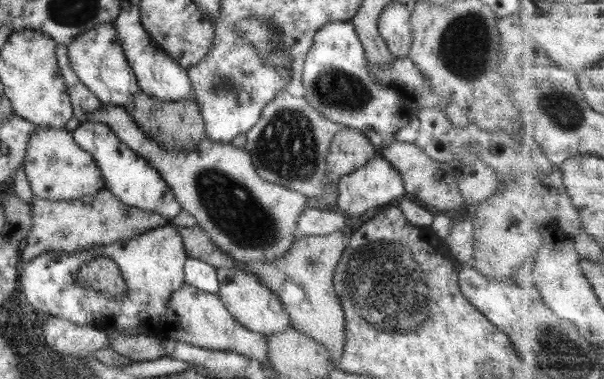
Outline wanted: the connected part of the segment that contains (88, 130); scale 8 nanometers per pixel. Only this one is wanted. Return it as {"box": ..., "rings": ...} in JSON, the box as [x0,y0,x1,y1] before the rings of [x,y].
{"box":[71,122,182,221],"rings":[[[83,122],[71,132],[71,137],[77,147],[85,153],[89,153],[94,159],[105,183],[104,188],[109,190],[123,205],[157,213],[167,221],[173,220],[173,217],[176,217],[182,210],[157,170],[133,153],[126,145],[123,145],[111,133],[107,125]]]}

